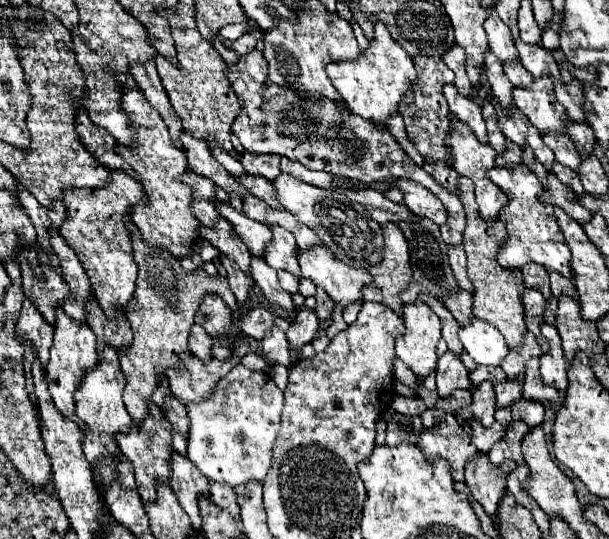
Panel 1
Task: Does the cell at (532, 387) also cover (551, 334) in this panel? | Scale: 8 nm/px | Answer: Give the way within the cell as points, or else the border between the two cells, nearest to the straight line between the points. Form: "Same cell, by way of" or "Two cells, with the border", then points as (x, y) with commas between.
Two cells, with the border (540, 359), (540, 375), (543, 384), (546, 384), (550, 387), (554, 386), (559, 391)

